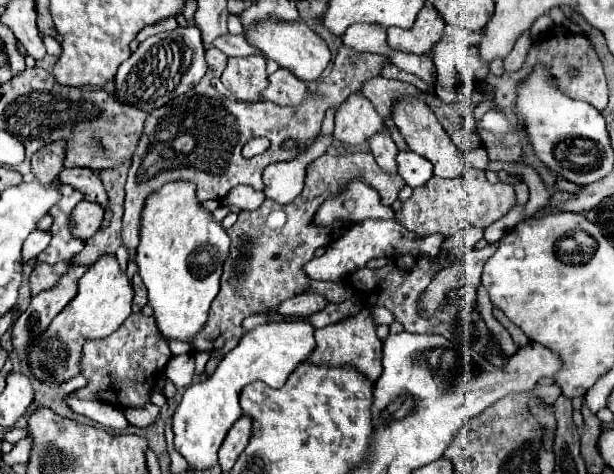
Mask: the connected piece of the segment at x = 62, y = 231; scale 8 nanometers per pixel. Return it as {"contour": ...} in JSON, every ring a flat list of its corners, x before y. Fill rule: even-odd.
{"contour":[[62,186,62,200,50,208,50,214,54,216,54,224,50,228,52,232,52,242,50,246,38,254,38,262,48,262,48,264,56,264,58,260,70,260,74,254,78,254,82,250,82,240,74,238,68,232,68,218,70,212,74,210,74,206,84,198,82,192,78,192,72,186]]}

